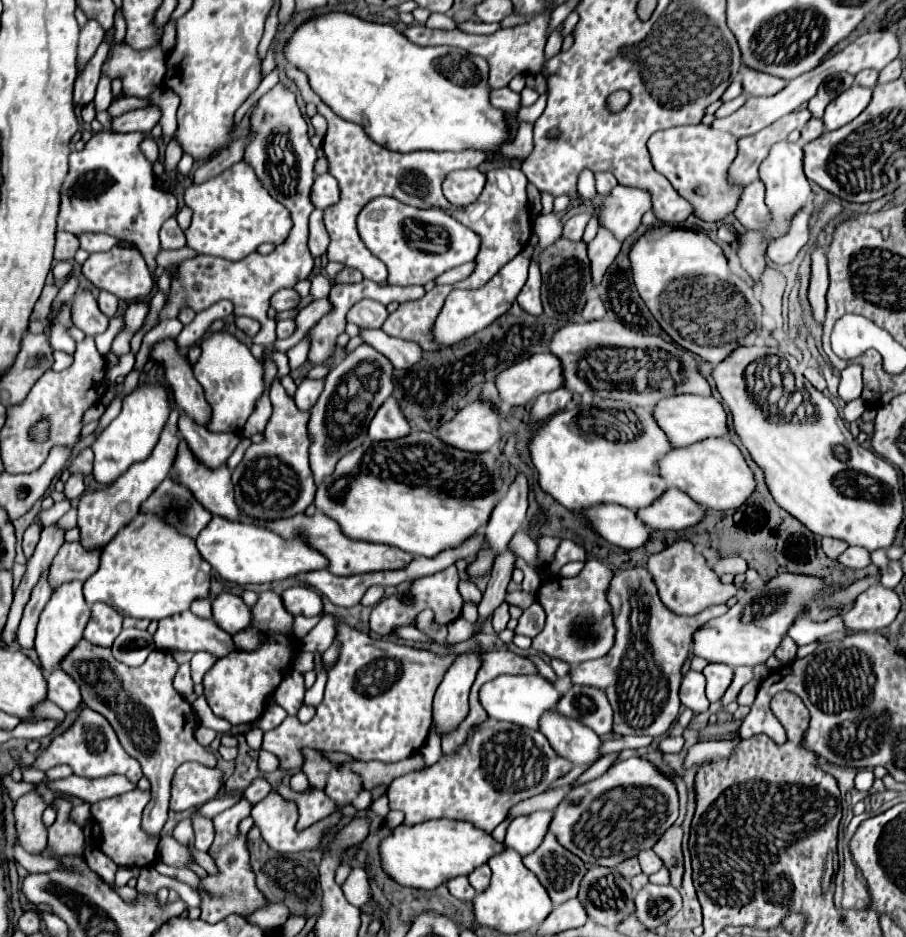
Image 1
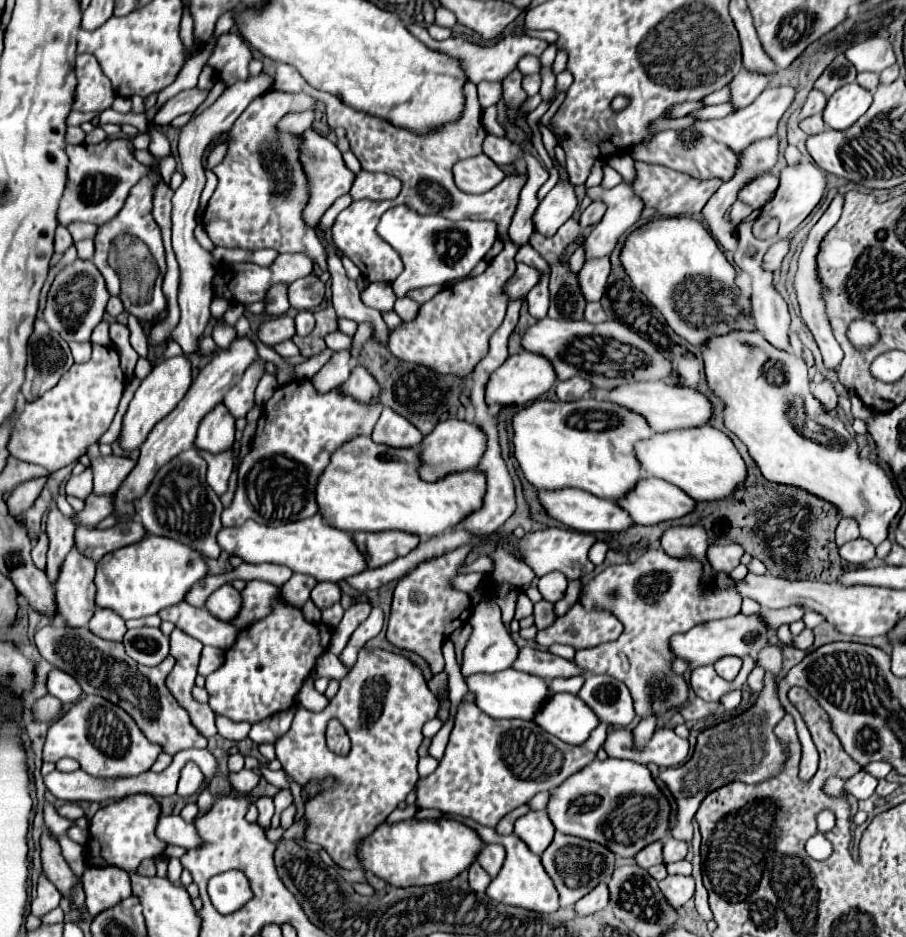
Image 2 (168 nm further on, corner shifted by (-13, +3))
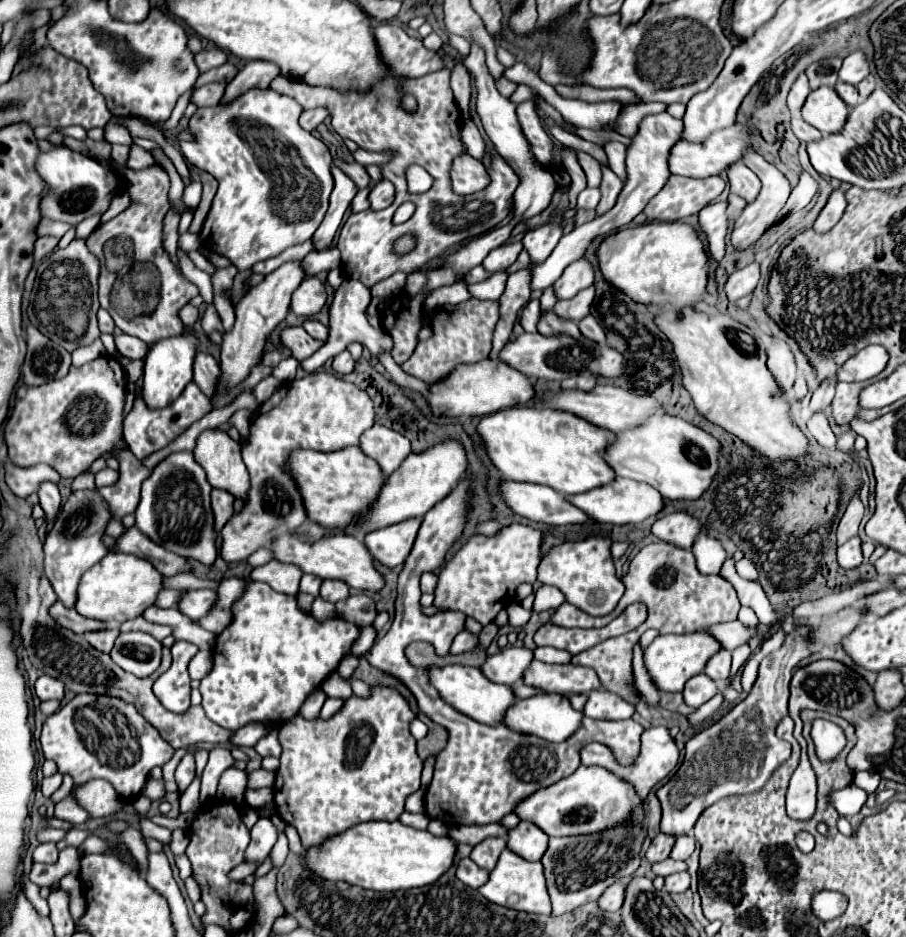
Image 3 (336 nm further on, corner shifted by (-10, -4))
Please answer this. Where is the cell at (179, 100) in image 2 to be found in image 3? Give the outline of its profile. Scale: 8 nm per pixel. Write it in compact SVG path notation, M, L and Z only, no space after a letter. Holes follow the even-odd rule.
M220 81L220 83L208 83L200 89L196 89L192 93L192 101L198 105L198 107L214 107L220 103L222 95L224 95L224 87L226 83Z

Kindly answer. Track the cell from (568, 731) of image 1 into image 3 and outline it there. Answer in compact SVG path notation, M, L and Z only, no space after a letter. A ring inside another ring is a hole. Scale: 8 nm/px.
M540 693L528 699L520 699L506 711L506 717L504 717L504 725L508 729L514 729L526 735L536 735L540 739L554 741L554 743L566 741L580 727L580 721L582 721L582 713L572 709L568 697L554 695L554 693Z

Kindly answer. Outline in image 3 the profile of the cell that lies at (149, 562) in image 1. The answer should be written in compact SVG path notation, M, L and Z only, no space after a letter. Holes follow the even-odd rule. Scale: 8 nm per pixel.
M108 553L98 565L94 565L82 575L74 609L82 617L98 619L110 625L114 625L114 621L124 623L132 617L142 615L146 607L154 605L156 595L162 591L162 579L164 577L146 559L140 559L136 555Z

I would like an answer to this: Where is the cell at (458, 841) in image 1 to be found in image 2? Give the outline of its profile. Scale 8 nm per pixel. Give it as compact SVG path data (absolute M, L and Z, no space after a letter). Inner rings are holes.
M437 818L437 820L405 820L395 826L383 824L361 844L361 862L365 870L383 878L393 886L431 886L447 882L463 870L467 870L477 854L485 848L481 836L459 820Z

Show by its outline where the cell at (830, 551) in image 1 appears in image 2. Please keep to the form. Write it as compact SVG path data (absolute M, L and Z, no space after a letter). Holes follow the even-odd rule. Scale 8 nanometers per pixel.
M843 518L837 526L837 546L843 546L845 542L851 542L851 540L857 540L857 538L859 538L857 522L849 520L849 518Z

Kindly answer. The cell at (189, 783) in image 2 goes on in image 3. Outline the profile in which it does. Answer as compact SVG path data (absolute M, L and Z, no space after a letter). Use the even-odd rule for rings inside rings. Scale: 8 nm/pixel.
M188 751L188 753L182 757L182 761L178 763L178 767L176 767L176 783L178 783L178 789L184 791L184 789L192 783L194 775L196 775L194 757L192 757L192 753Z

